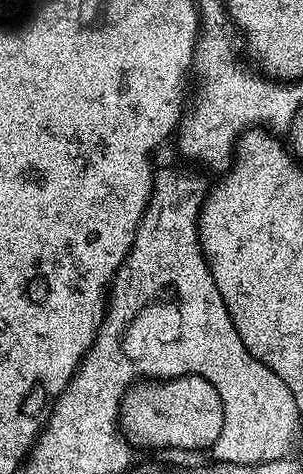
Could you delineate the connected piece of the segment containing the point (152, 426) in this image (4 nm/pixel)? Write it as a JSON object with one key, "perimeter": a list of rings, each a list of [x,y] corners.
{"perimeter":[[[183,375],[177,379],[141,381],[129,387],[128,391],[124,394],[124,400],[120,402],[120,422],[118,427],[124,438],[127,439],[128,442],[132,444],[133,448],[136,449],[140,449],[140,447],[204,447],[204,449],[210,449],[218,441],[223,420],[224,410],[222,409],[222,401],[218,397],[218,389],[214,389],[209,382],[206,382],[197,375]]]}

